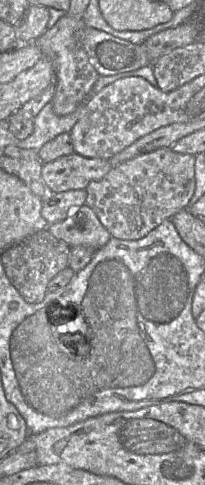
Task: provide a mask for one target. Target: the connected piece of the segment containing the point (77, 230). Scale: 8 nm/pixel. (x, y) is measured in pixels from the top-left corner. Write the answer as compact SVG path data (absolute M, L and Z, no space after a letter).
M87 204L72 211L62 222L49 225L47 229L70 247L85 246L98 250L111 239L109 231Z

